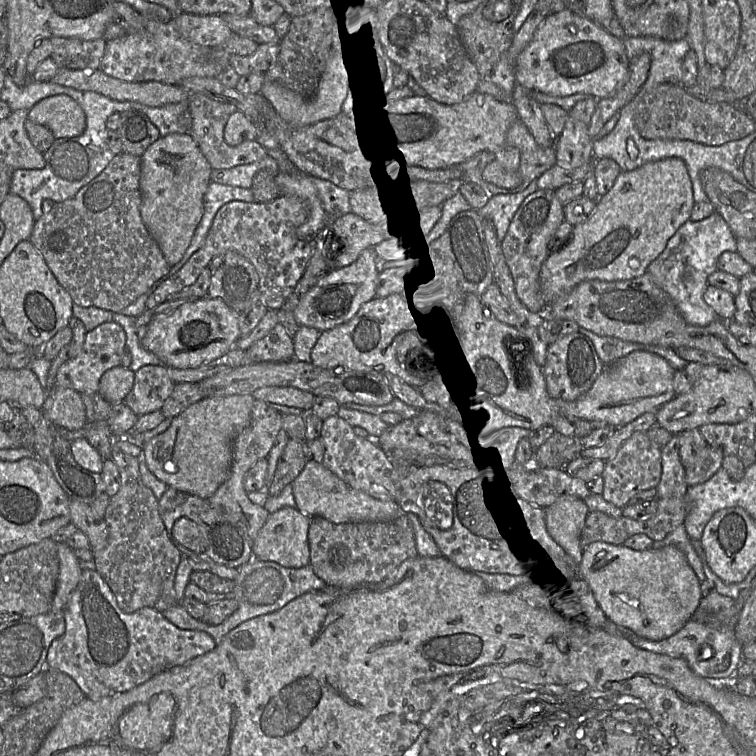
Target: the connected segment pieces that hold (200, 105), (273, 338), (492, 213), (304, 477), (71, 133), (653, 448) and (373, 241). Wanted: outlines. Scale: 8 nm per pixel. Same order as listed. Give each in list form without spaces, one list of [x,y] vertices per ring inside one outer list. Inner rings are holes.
[[[190,93],[189,112],[191,128],[189,133],[197,143],[212,169],[227,169],[239,165],[258,162],[268,155],[267,150],[256,140],[244,141],[230,146],[224,139],[224,129],[230,115],[224,109],[224,103],[211,99],[202,93]]]
[[[278,322],[266,336],[245,351],[249,357],[249,364],[288,361],[294,358],[293,336]]]
[[[533,180],[522,191],[491,196],[486,205],[477,210],[486,221],[493,224],[499,242],[503,241],[509,225],[524,199],[536,190],[537,180]]]
[[[308,460],[291,483],[296,508],[311,517],[322,517],[334,524],[349,522],[383,522],[398,518],[402,512],[397,502],[382,501],[349,487],[322,463]]]
[[[65,94],[43,98],[28,111],[28,118],[47,127],[55,139],[79,136],[86,128],[83,109]]]
[[[647,432],[634,433],[621,445],[616,455],[606,461],[602,473],[604,479],[603,498],[619,508],[624,508],[637,493],[656,488],[662,473],[661,450],[662,447],[652,441]]]
[[[353,212],[331,219],[331,227],[343,246],[336,257],[335,268],[342,268],[355,262],[369,247],[375,247],[390,232],[389,228],[372,224]]]

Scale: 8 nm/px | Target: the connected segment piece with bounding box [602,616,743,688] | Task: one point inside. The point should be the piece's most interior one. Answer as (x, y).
(713, 652)

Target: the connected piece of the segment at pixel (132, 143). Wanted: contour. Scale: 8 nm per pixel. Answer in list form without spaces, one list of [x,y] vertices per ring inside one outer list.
[[[128,110],[119,113],[122,123],[116,131],[120,134],[123,151],[141,157],[161,137],[160,131],[143,112]]]

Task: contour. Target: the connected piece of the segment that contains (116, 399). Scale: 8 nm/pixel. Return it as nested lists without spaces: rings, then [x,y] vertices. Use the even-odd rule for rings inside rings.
[[[122,366],[106,371],[99,384],[99,394],[114,405],[123,402],[134,384],[135,372]]]

